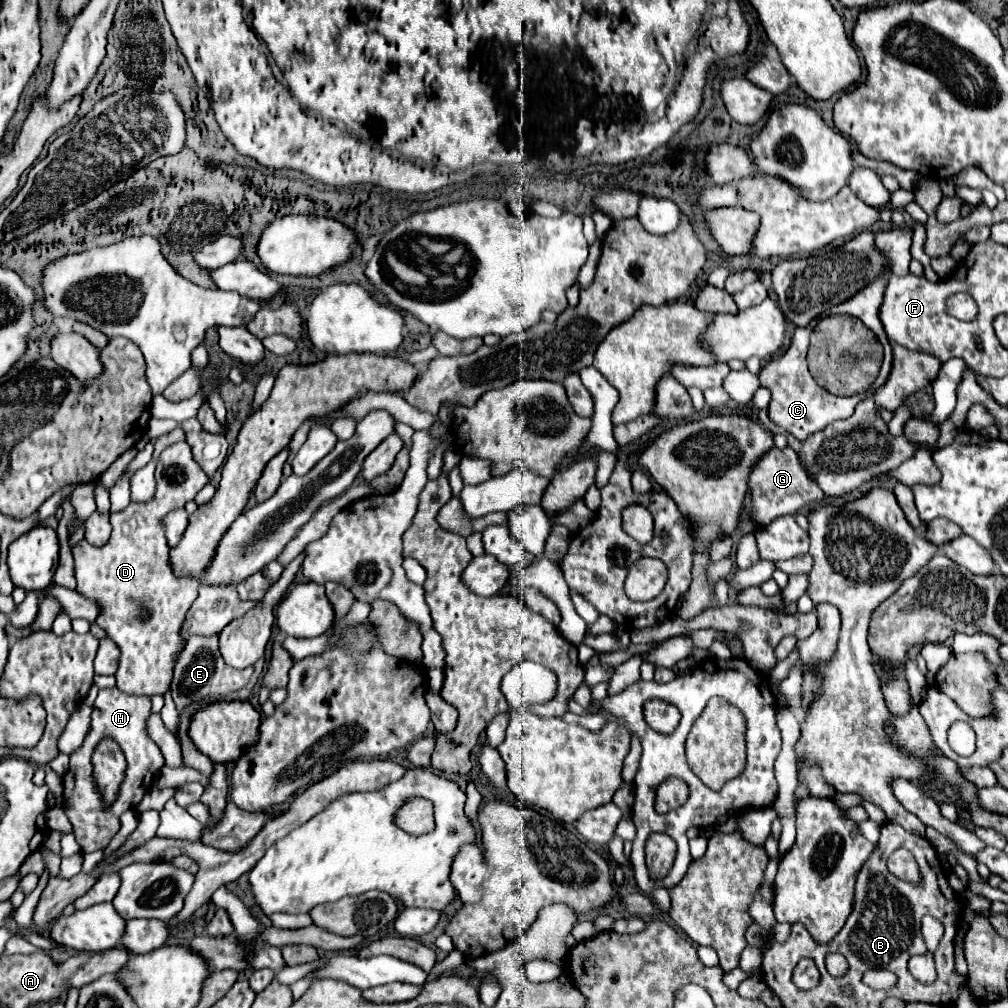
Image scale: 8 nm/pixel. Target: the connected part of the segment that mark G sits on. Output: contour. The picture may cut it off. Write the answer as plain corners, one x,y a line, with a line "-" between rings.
786,447
786,449
770,449
758,463
756,469
752,469
750,477
750,491
752,491
752,517
754,521
764,527
772,519
780,515
792,515
796,511
802,511
802,507
810,507
814,501
822,499
824,493
820,487
804,473
802,465
798,465
796,453

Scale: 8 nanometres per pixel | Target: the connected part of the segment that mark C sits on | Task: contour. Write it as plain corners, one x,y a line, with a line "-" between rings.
812,321
804,329
798,327
794,331
790,347
782,355
770,359
760,371
760,385
772,393
772,399
768,405
770,421
776,423
778,427
782,427
784,431
792,433
800,441
806,441
812,433
826,429
832,421
850,417
854,413
856,405
862,401
862,395
852,395
852,397
832,395
826,389
818,387
818,383
812,379
808,365
806,365
806,351
808,351
808,339
810,339
814,325
816,325
816,321

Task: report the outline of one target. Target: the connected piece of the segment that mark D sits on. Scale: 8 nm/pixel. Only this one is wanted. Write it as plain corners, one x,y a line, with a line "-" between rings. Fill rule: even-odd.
186,441
174,443
162,451
156,463
156,493
146,503
132,501
126,509
118,513
110,513
112,523
112,535
104,547
92,547
87,541
82,540
74,549
74,575
78,581
76,591
84,595
86,599
92,599
98,605
98,617
96,623
106,631
106,635
118,645
120,659
118,659
118,671
116,671
116,687
128,695
164,695
170,689
172,679
172,663
176,651
180,651
180,625
184,621
184,615
192,601
198,597
198,579
194,577
178,577
174,575
174,567
170,561
170,547
166,543
164,531
160,531
160,519
172,511
184,507
188,501
196,497
196,493
208,483
208,477
200,469
200,465
194,461
190,445
-
146,605
152,613
150,621
140,621
138,611

